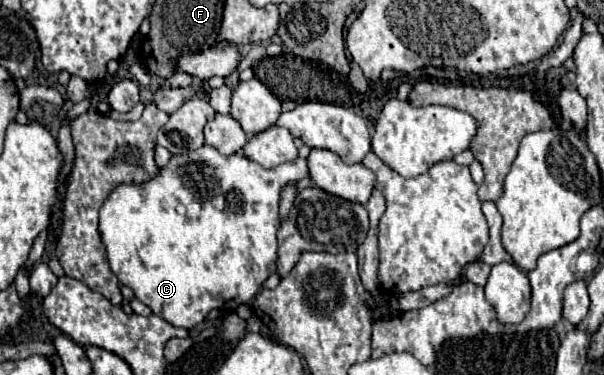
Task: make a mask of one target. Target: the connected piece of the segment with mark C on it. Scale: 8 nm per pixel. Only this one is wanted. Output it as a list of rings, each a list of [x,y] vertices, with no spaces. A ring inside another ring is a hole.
[[[201,146],[187,156],[173,156],[169,164],[159,170],[157,178],[141,184],[115,186],[103,202],[99,232],[107,248],[111,272],[121,284],[129,286],[135,298],[147,304],[153,314],[177,328],[189,330],[201,324],[213,308],[237,310],[241,304],[255,298],[261,284],[273,272],[273,266],[277,266],[281,192],[285,186],[295,186],[305,176],[309,176],[309,170],[303,158],[275,168],[263,168],[241,154],[225,158],[211,146]]]

